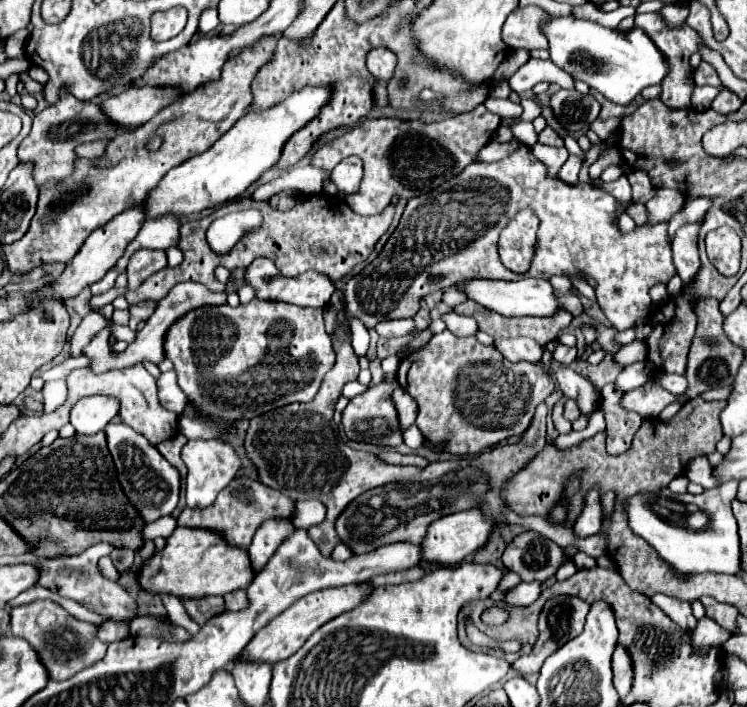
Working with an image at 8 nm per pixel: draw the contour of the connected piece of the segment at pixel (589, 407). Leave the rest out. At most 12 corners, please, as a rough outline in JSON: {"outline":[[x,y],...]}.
{"outline":[[556,364],[554,374],[564,396],[586,416],[600,394],[584,376]]}

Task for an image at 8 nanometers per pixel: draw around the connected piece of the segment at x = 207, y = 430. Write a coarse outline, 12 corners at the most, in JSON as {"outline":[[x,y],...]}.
{"outline":[[202,306],[164,336],[196,416],[222,438],[310,402],[336,354],[322,310]]}

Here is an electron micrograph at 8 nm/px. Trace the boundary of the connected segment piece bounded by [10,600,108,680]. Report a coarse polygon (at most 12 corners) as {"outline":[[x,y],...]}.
{"outline":[[52,600],[12,608],[52,680],[104,658],[94,624]]}

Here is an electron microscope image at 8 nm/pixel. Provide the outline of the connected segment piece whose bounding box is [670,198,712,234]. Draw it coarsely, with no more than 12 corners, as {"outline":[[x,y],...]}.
{"outline":[[710,198],[686,204],[670,220],[670,234],[684,222],[698,222],[712,208]]}

